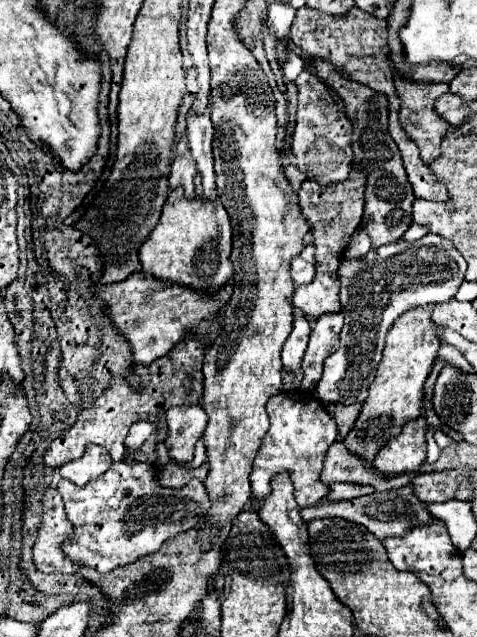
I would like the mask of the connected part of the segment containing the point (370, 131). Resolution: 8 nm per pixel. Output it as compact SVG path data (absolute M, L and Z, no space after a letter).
M317 62L315 74L339 96L347 118L353 124L353 168L363 172L367 178L365 186L365 212L361 220L361 228L369 234L373 248L397 242L405 230L411 226L411 204L413 204L413 188L407 180L401 152L387 130L387 112L389 100L381 92L371 90L359 82L353 82L337 72L329 72L329 64Z

